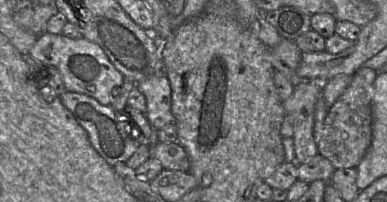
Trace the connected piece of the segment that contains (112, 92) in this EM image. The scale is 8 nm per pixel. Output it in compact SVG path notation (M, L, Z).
M43 33L28 53L44 65L54 66L61 74L67 91L86 94L102 105L111 105L120 93L123 74L111 63L103 49L86 38L69 38L63 34Z

